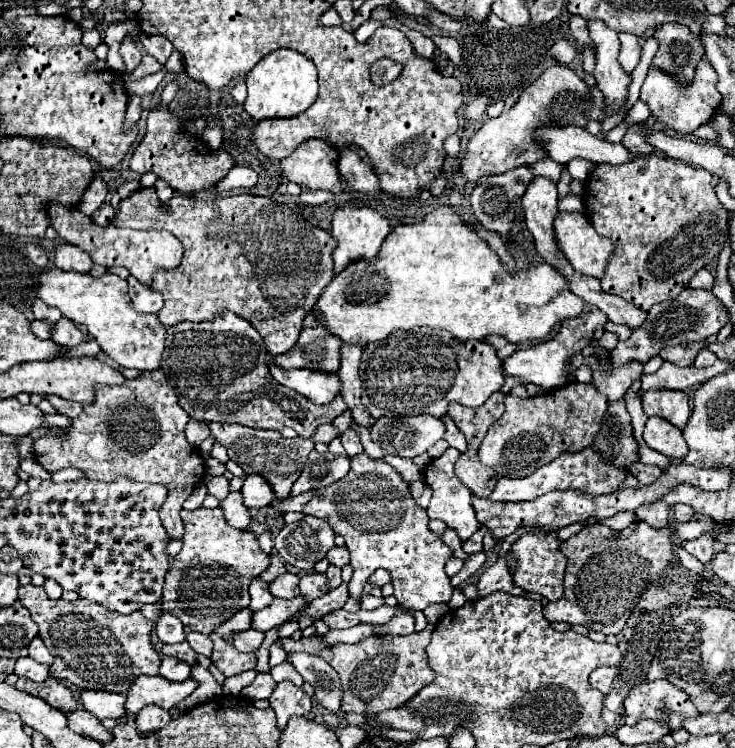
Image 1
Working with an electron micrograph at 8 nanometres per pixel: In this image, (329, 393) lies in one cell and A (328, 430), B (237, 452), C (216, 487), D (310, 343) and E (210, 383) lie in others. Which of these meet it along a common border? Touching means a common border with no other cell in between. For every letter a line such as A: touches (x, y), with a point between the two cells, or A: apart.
A: apart
B: apart
C: apart
D: touches (301, 368)
E: touches (297, 391)

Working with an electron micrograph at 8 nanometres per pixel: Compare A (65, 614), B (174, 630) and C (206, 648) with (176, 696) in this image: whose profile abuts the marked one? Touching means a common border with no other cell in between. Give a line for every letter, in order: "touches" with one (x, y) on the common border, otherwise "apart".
A: touches (137, 677)
B: apart
C: apart

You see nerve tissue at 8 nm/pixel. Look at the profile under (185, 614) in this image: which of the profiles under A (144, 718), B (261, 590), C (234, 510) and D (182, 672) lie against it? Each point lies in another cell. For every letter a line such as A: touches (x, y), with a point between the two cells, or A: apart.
A: apart
B: touches (249, 591)
C: touches (228, 523)
D: apart

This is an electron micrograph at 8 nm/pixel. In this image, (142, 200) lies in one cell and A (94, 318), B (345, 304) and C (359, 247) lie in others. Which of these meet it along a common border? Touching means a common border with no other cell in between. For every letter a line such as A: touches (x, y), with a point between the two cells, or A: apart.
A: touches (160, 320)
B: touches (321, 291)
C: touches (333, 251)

